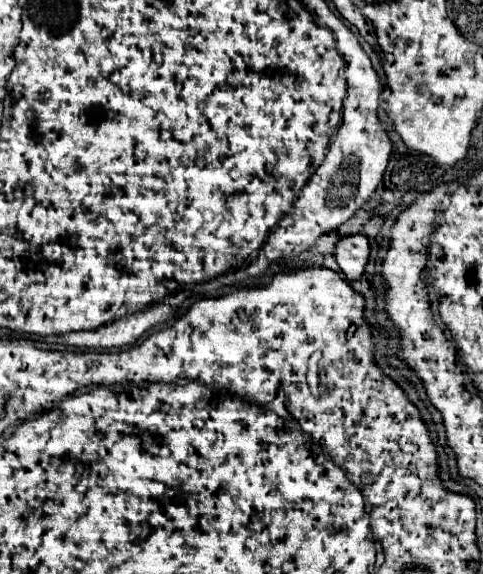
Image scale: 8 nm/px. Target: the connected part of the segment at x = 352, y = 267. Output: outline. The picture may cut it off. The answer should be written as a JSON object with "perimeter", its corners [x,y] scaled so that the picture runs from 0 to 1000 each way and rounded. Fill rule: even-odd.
{"perimeter":[[[735,406],[735,409],[714,409],[698,427],[694,427],[694,451],[714,476],[723,490],[743,486],[752,479],[752,469],[760,462],[764,448],[764,420],[756,409]]]}

